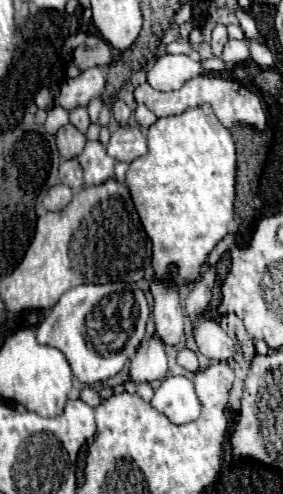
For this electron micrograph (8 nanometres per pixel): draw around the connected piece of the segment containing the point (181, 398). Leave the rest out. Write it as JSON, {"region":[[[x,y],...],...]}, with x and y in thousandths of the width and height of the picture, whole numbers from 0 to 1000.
{"region":[[[654,761],[576,765],[569,781],[548,789],[534,822],[555,834],[576,834],[576,842],[590,842],[611,858],[661,858],[696,850],[710,838],[689,781]]]}

